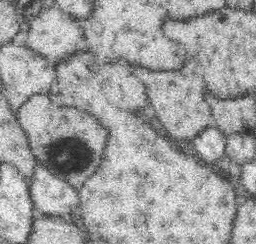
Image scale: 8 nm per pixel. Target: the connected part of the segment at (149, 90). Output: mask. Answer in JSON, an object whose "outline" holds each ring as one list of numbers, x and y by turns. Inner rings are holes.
{"outline":[[142,66,132,68,132,72,142,80,144,88,146,88,146,96,148,102,160,122,160,126,170,134,178,139,191,142,196,139,204,128,213,126,211,119,211,112,209,111,208,103,203,97,206,91,204,80,204,73,199,67,195,67,191,72,184,72,184,70,164,70,164,72,154,72],[188,88,188,92,186,92],[192,88,192,90,190,90],[188,96,188,98,186,98]]}

